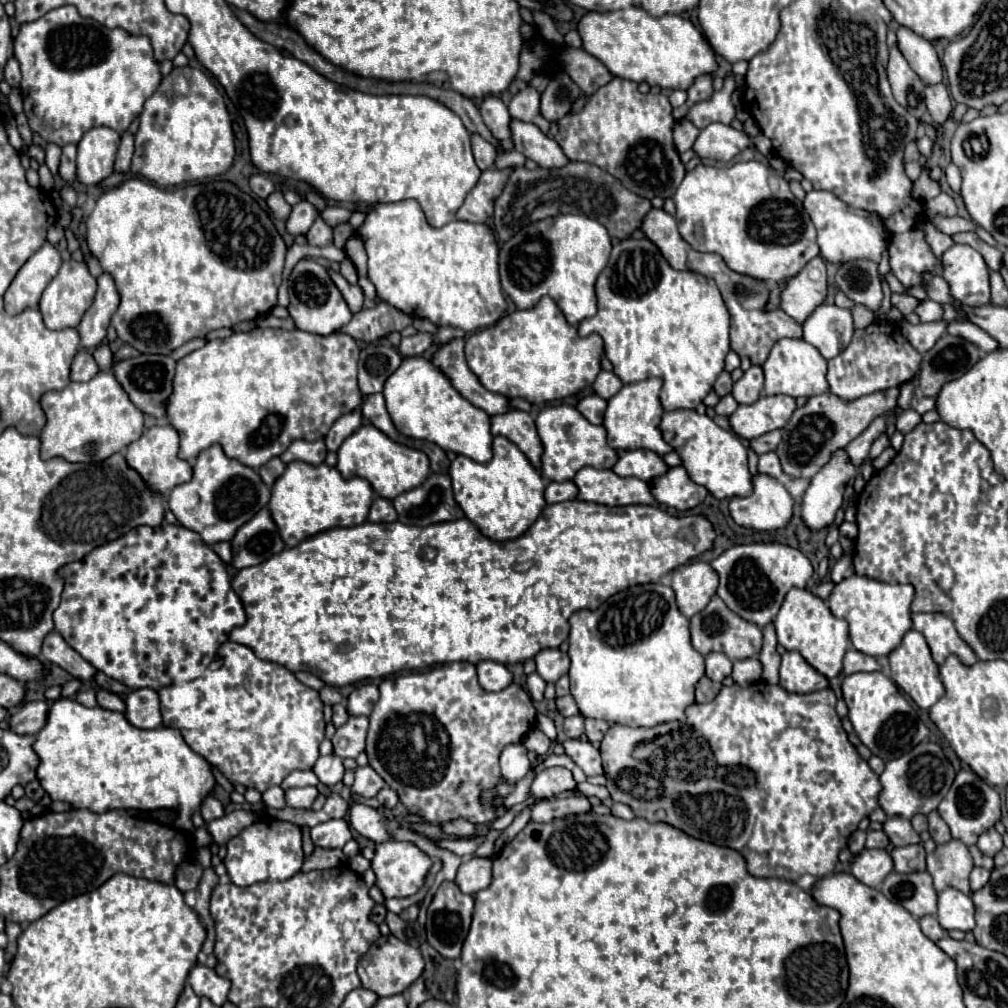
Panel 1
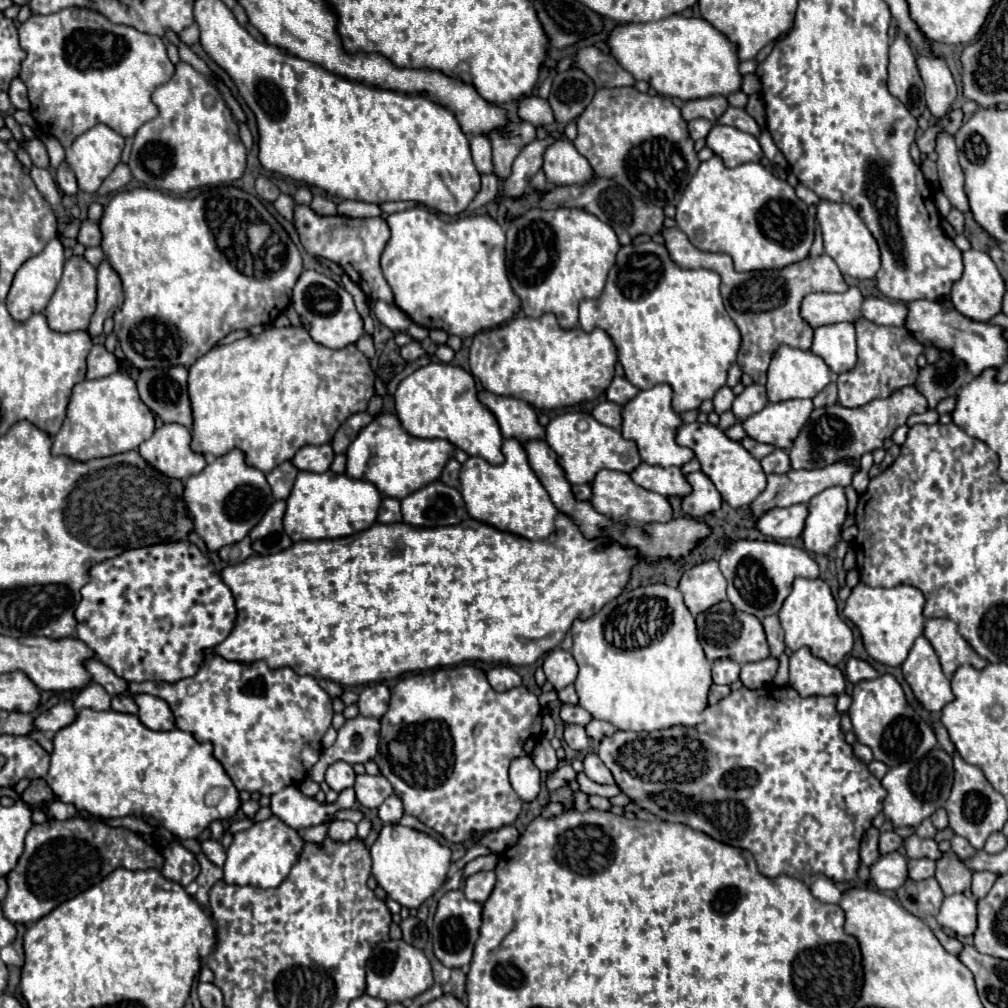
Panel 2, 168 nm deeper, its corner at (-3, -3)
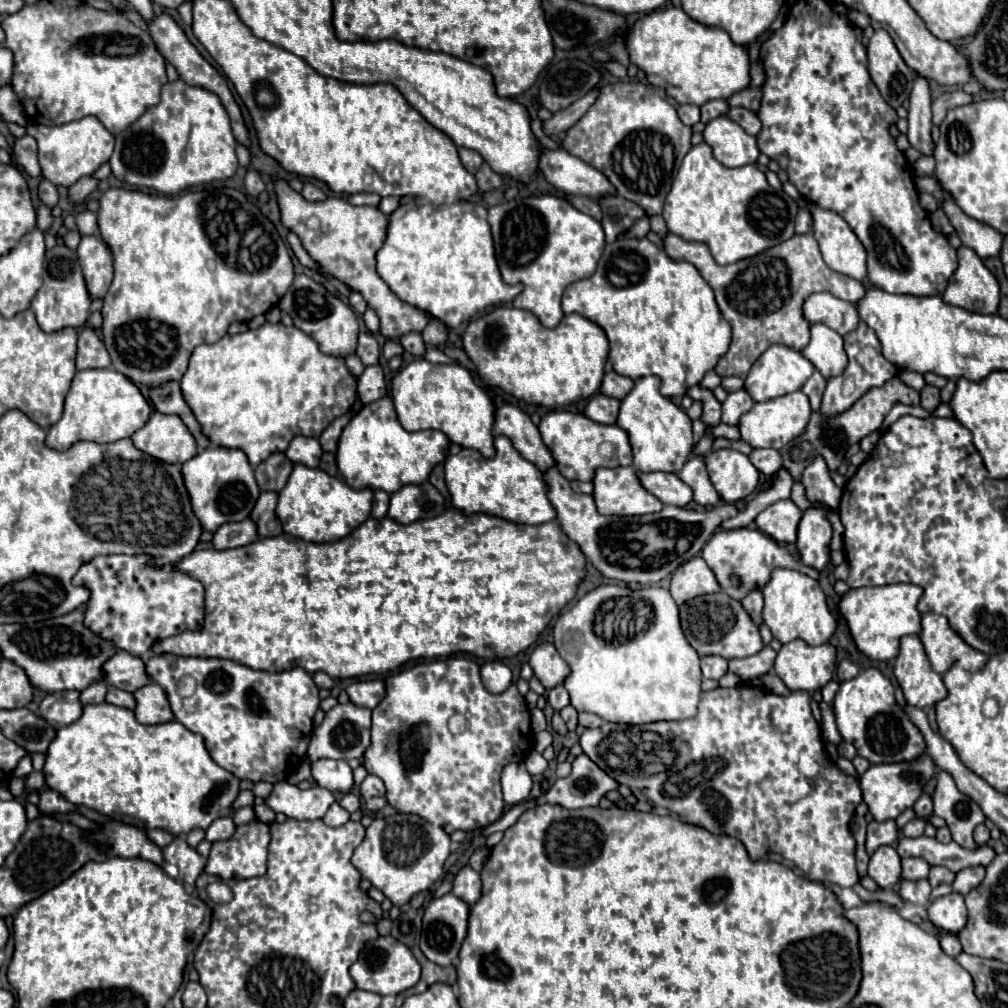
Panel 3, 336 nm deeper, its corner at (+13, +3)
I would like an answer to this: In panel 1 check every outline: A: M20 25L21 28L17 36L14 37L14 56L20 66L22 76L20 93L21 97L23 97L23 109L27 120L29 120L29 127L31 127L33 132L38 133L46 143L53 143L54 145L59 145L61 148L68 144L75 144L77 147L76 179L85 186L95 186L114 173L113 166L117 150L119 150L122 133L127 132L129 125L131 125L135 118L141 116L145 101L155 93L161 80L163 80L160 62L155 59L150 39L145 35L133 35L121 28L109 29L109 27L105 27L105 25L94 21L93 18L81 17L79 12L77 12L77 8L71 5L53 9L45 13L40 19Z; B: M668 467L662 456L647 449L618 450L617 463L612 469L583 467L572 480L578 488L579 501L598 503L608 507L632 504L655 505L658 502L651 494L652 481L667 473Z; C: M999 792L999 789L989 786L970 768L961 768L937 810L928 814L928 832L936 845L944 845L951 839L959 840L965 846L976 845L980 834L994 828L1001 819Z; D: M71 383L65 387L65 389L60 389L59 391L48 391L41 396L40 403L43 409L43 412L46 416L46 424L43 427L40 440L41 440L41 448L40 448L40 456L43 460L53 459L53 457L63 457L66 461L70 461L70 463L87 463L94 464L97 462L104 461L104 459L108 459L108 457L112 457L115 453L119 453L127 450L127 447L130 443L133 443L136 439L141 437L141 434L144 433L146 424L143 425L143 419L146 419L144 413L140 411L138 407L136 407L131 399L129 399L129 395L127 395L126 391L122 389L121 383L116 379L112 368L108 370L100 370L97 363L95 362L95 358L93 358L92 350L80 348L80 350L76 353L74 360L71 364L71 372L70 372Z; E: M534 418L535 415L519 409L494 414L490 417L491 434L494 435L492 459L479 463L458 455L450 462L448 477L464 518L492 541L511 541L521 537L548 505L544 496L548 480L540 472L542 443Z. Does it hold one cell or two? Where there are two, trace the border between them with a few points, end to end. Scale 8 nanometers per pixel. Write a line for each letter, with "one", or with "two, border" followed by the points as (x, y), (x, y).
A: two, border (121, 134), (109, 126), (92, 126), (82, 135), (76, 146)
B: two, border (612, 469), (620, 476), (636, 476), (649, 484)
C: two, border (935, 810), (948, 826), (952, 838)
D: two, border (100, 370), (88, 380), (71, 381)
E: two, border (494, 436), (506, 436), (539, 471)

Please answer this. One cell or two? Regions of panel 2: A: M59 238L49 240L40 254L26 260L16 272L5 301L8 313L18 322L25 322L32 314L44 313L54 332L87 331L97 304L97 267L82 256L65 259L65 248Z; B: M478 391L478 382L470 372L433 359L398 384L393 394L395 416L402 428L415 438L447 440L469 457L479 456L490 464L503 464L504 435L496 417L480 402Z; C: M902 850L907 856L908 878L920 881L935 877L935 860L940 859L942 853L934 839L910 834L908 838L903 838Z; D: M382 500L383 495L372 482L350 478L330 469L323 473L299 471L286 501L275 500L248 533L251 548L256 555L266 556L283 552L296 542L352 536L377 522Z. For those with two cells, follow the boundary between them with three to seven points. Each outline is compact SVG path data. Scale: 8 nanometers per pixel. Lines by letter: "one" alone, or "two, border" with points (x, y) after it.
A: two, border (65, 259), (60, 279), (42, 310), (43, 312)
B: one
C: two, border (907, 858), (929, 857), (934, 861)
D: two, border (286, 501), (282, 525), (283, 530), (293, 542)

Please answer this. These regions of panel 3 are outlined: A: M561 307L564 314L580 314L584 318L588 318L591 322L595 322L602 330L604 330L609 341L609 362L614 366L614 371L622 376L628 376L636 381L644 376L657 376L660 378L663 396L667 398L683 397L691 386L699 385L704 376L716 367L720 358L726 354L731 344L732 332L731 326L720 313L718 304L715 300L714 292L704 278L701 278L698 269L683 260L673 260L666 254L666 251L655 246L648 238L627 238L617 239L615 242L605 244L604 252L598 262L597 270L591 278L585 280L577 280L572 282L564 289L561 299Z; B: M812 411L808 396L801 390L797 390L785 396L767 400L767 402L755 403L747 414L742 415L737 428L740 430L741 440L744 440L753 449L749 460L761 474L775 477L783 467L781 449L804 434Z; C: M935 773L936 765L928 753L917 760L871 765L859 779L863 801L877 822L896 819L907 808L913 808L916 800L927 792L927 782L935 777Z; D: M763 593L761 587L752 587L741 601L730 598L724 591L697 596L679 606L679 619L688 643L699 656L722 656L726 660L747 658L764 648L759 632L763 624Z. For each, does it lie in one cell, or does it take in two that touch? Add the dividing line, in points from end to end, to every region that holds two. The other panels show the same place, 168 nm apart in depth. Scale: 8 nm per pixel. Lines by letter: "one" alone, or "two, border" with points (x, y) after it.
A: one
B: two, border (753, 449), (755, 447), (773, 447), (780, 451)
C: one
D: two, border (741, 601), (741, 606), (758, 627)

